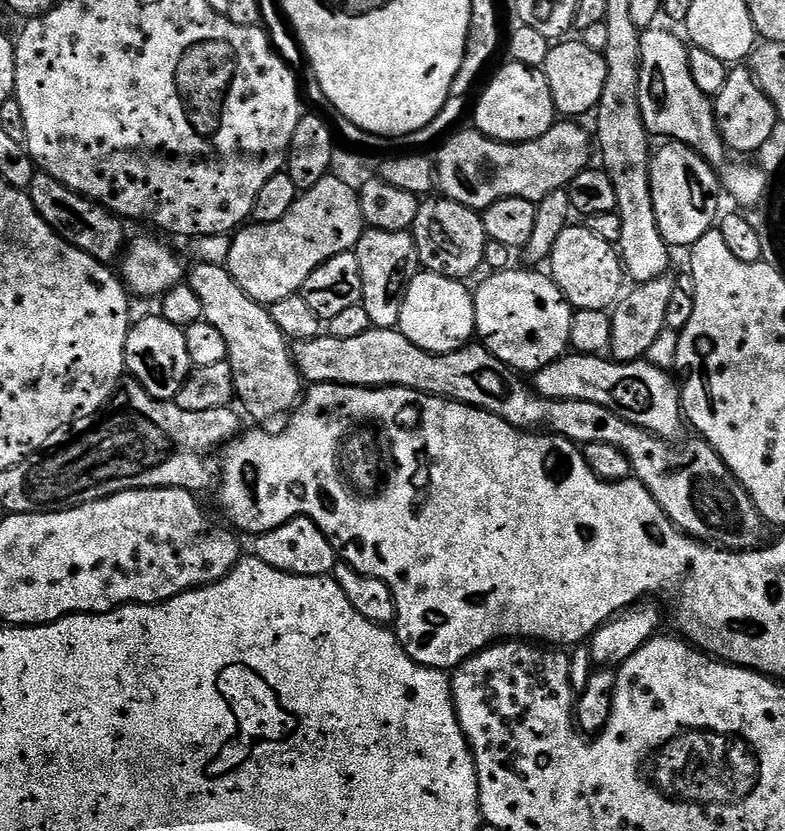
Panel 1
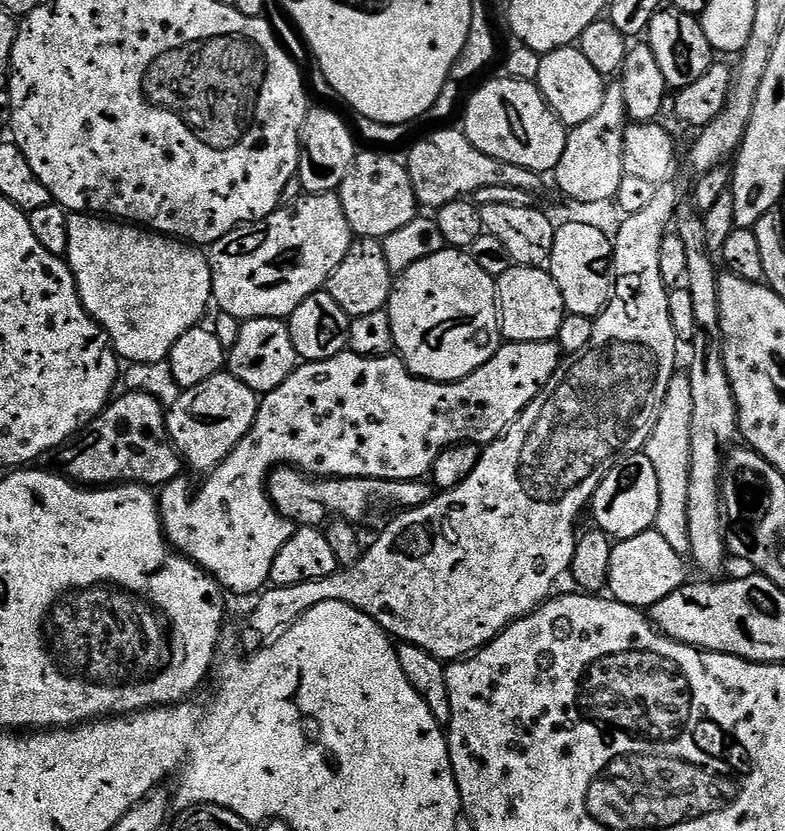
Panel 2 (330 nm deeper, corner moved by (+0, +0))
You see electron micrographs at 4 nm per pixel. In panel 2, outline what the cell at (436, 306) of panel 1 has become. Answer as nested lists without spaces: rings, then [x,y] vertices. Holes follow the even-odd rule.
[[[444,247],[430,258],[414,262],[395,277],[388,299],[387,314],[394,334],[394,348],[408,371],[421,380],[451,382],[478,370],[500,349],[500,313],[496,302],[496,282],[467,251]]]

